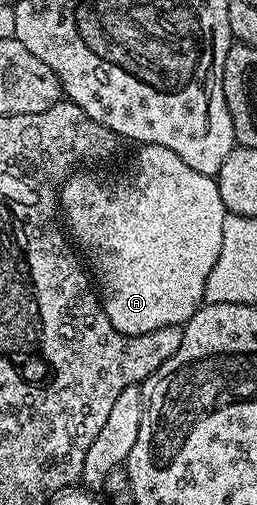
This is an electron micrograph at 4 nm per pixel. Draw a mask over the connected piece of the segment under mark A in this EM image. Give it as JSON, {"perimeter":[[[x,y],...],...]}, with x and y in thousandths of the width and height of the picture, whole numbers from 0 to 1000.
{"perimeter":[[[560,285],[537,299],[494,341],[463,350],[296,337],[230,376],[241,442],[272,473],[339,497],[335,521],[377,556],[409,622],[490,665],[708,646],[782,608],[813,535],[829,535],[844,503],[860,503],[868,442],[891,424],[860,400],[840,350],[767,345],[751,329],[720,329],[642,289]]]}

